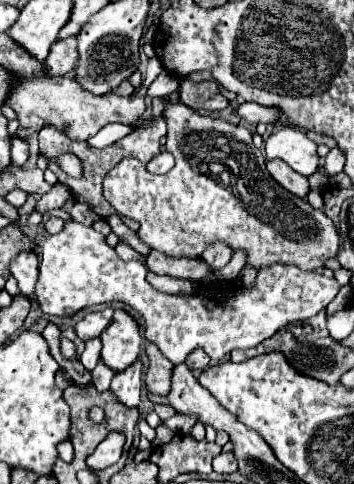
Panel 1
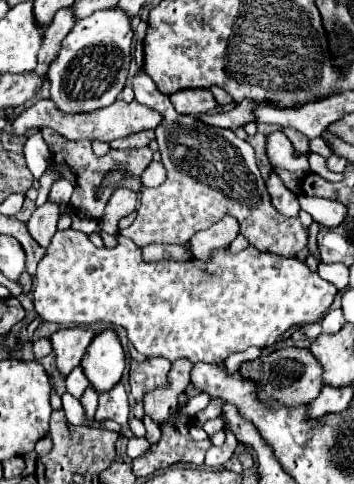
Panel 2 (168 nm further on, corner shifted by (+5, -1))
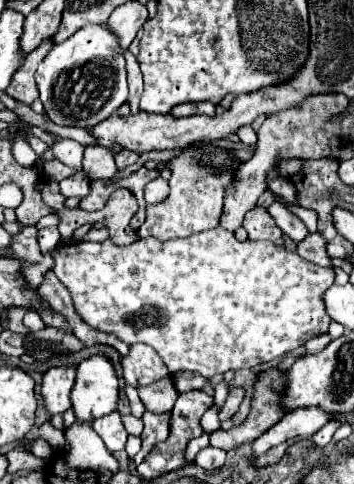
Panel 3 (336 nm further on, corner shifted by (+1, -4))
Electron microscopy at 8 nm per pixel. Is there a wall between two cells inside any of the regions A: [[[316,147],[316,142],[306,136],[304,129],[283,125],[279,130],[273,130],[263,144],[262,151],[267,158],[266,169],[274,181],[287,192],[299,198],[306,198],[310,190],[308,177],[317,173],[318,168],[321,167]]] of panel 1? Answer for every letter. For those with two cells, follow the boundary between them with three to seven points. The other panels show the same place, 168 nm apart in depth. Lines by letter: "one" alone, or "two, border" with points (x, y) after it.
A: two, border (267, 160), (281, 159), (290, 168), (307, 177)

